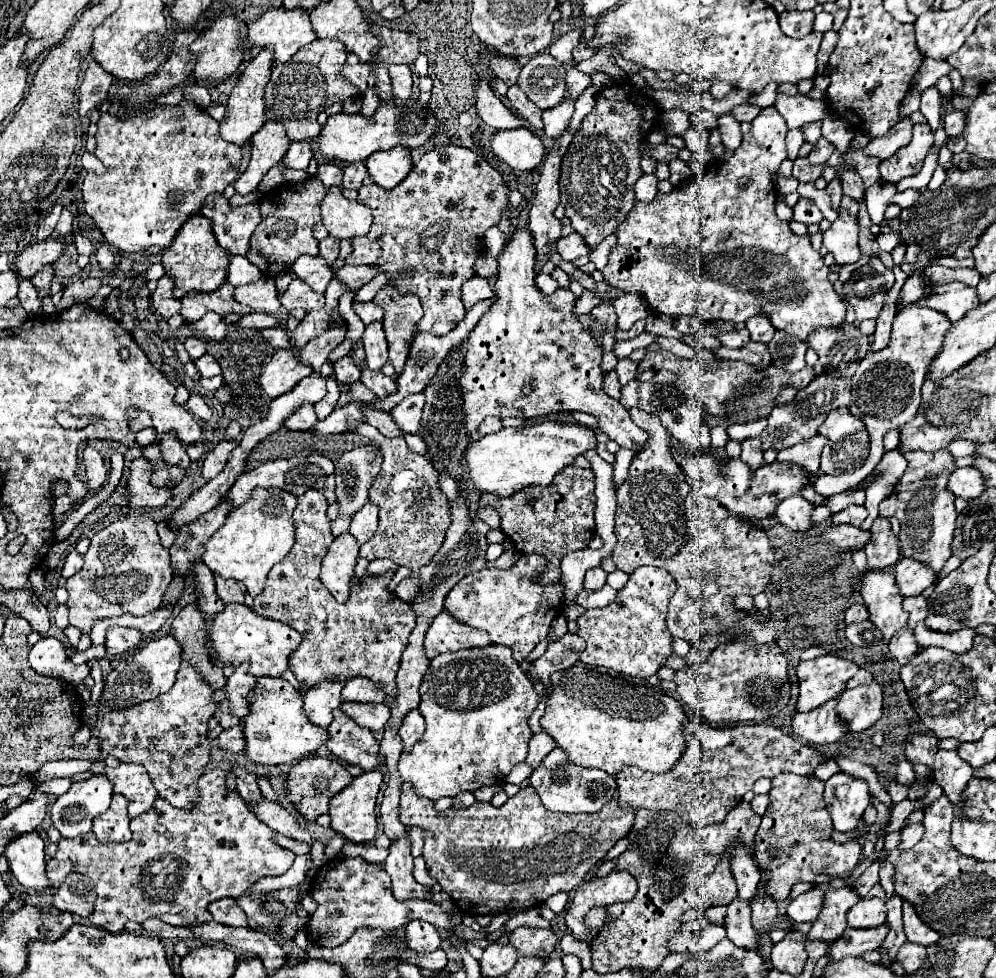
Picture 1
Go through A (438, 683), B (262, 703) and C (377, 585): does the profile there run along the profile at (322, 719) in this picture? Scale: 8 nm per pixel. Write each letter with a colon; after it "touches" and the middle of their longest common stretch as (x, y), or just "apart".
A: apart
B: touches (307, 714)
C: touches (324, 680)

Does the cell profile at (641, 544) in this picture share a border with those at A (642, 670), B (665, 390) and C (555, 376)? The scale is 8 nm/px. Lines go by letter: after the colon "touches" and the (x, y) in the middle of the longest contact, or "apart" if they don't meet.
A: touches (663, 569)
B: touches (656, 416)
C: touches (641, 429)

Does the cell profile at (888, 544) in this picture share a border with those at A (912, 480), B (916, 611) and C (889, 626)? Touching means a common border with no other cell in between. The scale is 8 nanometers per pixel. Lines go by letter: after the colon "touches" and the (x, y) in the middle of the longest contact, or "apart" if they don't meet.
A: touches (899, 546)
B: apart
C: touches (876, 569)

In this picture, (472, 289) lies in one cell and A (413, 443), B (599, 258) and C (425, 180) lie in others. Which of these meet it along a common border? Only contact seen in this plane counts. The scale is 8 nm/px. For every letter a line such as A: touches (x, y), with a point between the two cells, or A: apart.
A: apart
B: apart
C: touches (460, 293)

